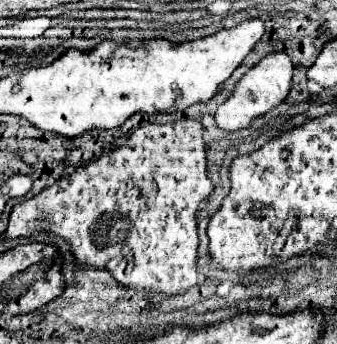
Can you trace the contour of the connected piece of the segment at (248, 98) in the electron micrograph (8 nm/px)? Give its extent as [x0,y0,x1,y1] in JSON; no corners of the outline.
[215,53,293,131]

